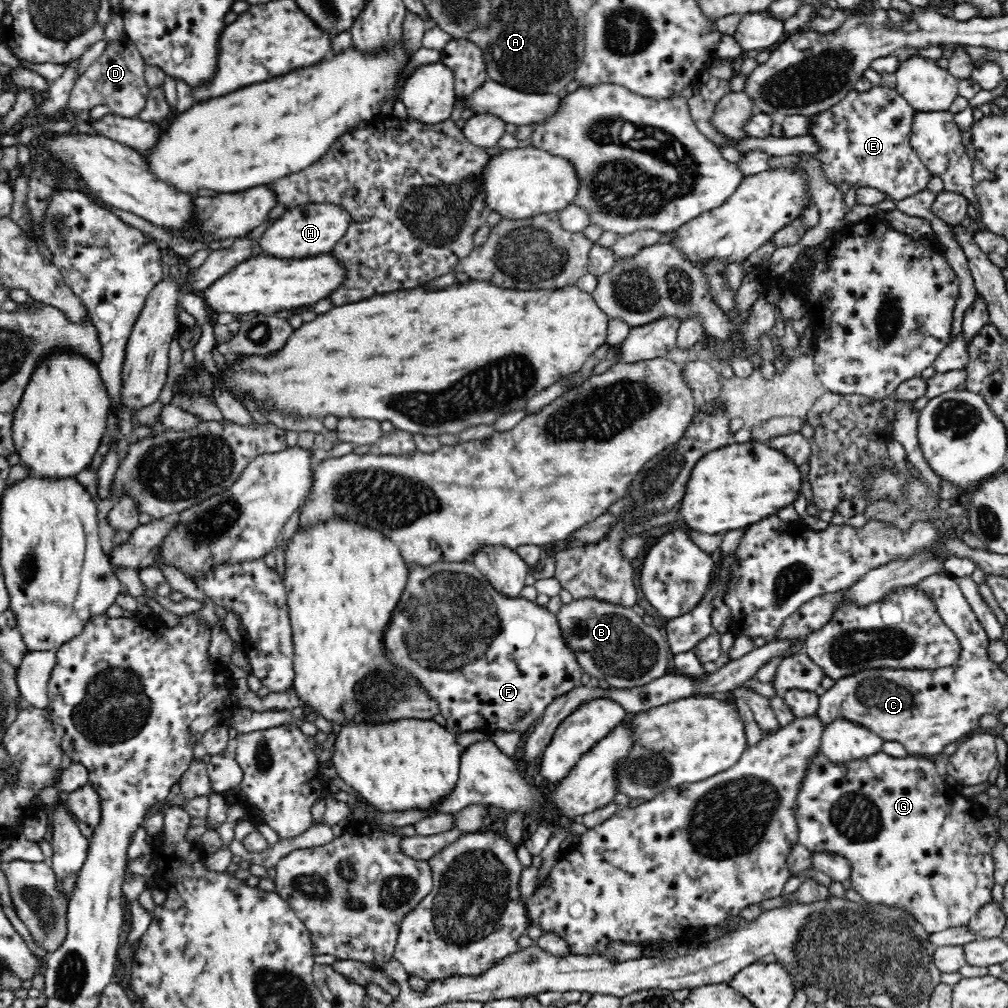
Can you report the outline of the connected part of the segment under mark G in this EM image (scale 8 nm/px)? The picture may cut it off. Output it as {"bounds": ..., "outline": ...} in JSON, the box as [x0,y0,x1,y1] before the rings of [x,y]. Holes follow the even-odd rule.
{"bounds":[795,751,1002,934],"outline":[[[880,751],[879,753],[862,757],[858,760],[834,763],[819,752],[812,757],[809,762],[805,777],[801,782],[798,796],[795,798],[795,818],[798,820],[798,839],[810,852],[827,852],[838,854],[850,862],[853,880],[853,889],[862,898],[873,906],[882,906],[887,911],[908,911],[918,919],[921,925],[929,934],[942,932],[947,928],[965,927],[969,920],[980,912],[980,909],[992,901],[992,889],[995,886],[994,880],[994,858],[992,848],[995,847],[996,840],[1000,838],[1000,828],[1002,819],[991,816],[982,810],[983,804],[977,801],[968,801],[960,792],[959,786],[948,785],[936,773],[935,760],[922,756],[908,755],[904,758],[894,758]],[[918,770],[923,772],[923,776],[918,775]]]}

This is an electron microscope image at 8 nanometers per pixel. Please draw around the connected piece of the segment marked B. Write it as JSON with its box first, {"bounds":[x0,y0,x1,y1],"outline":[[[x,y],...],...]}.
{"bounds":[556,598,673,689],"outline":[[[595,598],[573,600],[556,614],[566,646],[575,652],[575,660],[591,677],[606,680],[618,689],[644,686],[669,672],[673,653],[668,641],[653,625],[646,625],[634,610],[602,602]]]}

